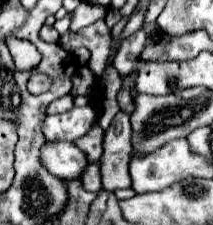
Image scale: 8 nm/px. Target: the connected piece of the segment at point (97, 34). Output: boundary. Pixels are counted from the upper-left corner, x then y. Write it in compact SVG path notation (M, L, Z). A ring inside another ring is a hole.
M95 21L93 25L77 33L61 35L59 45L63 45L67 51L75 51L77 47L87 47L91 51L91 69L95 71L95 75L101 75L111 47L111 33L105 29L103 21Z

